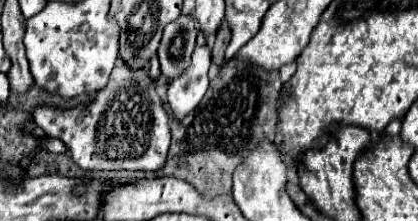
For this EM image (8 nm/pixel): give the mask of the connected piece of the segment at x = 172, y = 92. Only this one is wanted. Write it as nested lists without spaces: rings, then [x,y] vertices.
[[[207,45],[195,47],[191,67],[173,83],[169,83],[169,109],[175,119],[185,119],[185,115],[189,115],[203,99],[209,87],[207,79],[209,65],[211,65],[209,47]]]

